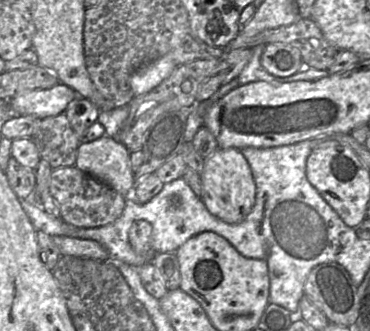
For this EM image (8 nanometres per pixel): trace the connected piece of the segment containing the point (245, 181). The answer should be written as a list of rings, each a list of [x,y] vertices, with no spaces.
[[[218,148],[204,160],[201,175],[202,196],[208,211],[229,224],[242,222],[251,212],[256,197],[256,186],[251,168],[241,150]]]

